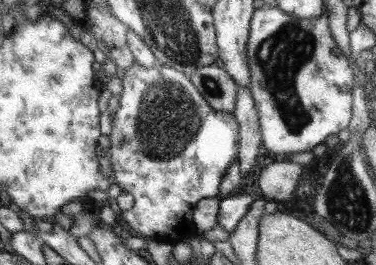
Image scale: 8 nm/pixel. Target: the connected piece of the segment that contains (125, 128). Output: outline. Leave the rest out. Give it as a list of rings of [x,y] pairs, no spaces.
[[[137,62],[124,72],[120,73],[122,78],[123,90],[119,100],[119,108],[112,120],[112,131],[108,136],[110,138],[111,147],[107,148],[109,158],[112,162],[112,170],[115,174],[115,181],[127,194],[131,194],[134,198],[134,205],[130,209],[123,212],[122,218],[143,237],[151,237],[152,239],[167,241],[171,244],[184,242],[186,239],[191,240],[197,235],[197,230],[193,224],[193,212],[195,212],[195,204],[202,198],[216,198],[219,194],[219,184],[221,179],[225,177],[227,169],[231,167],[233,161],[238,159],[239,152],[239,124],[231,113],[218,111],[204,99],[204,95],[192,83],[191,77],[184,72],[169,67],[169,65],[157,64],[155,67],[145,67],[145,65]]]

